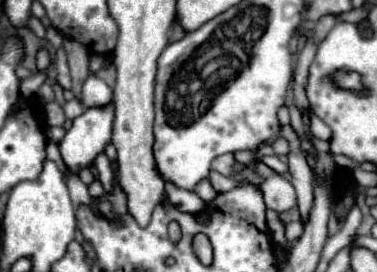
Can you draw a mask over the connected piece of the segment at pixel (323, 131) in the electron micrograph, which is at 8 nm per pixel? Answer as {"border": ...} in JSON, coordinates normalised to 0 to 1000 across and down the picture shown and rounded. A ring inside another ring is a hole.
{"border":[[[825,423],[825,489],[841,511],[873,518],[873,467],[846,430],[836,430],[836,423]]]}

